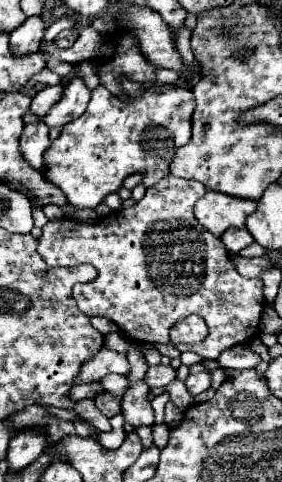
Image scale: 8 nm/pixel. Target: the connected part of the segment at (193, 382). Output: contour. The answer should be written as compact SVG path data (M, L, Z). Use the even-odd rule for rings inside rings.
M199 371L199 373L189 373L185 379L185 385L191 395L199 395L211 387L211 373L209 371Z

